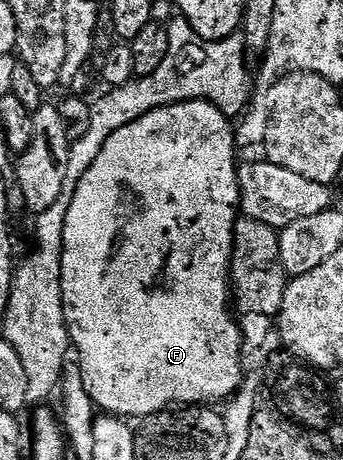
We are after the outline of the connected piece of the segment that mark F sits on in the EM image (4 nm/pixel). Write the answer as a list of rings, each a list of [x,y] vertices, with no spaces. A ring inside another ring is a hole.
[[[203,99],[150,111],[148,115],[125,125],[125,129],[117,129],[117,133],[113,133],[113,137],[105,141],[101,153],[97,153],[97,161],[89,165],[85,177],[81,177],[77,185],[77,193],[73,193],[69,213],[65,213],[61,253],[61,297],[71,346],[74,354],[79,354],[77,364],[83,374],[85,390],[100,412],[116,417],[146,417],[176,405],[215,405],[218,399],[230,399],[245,378],[245,350],[240,324],[229,310],[229,304],[232,302],[231,250],[235,248],[235,220],[237,208],[240,206],[235,135],[231,132],[231,123],[232,120],[228,116]]]

